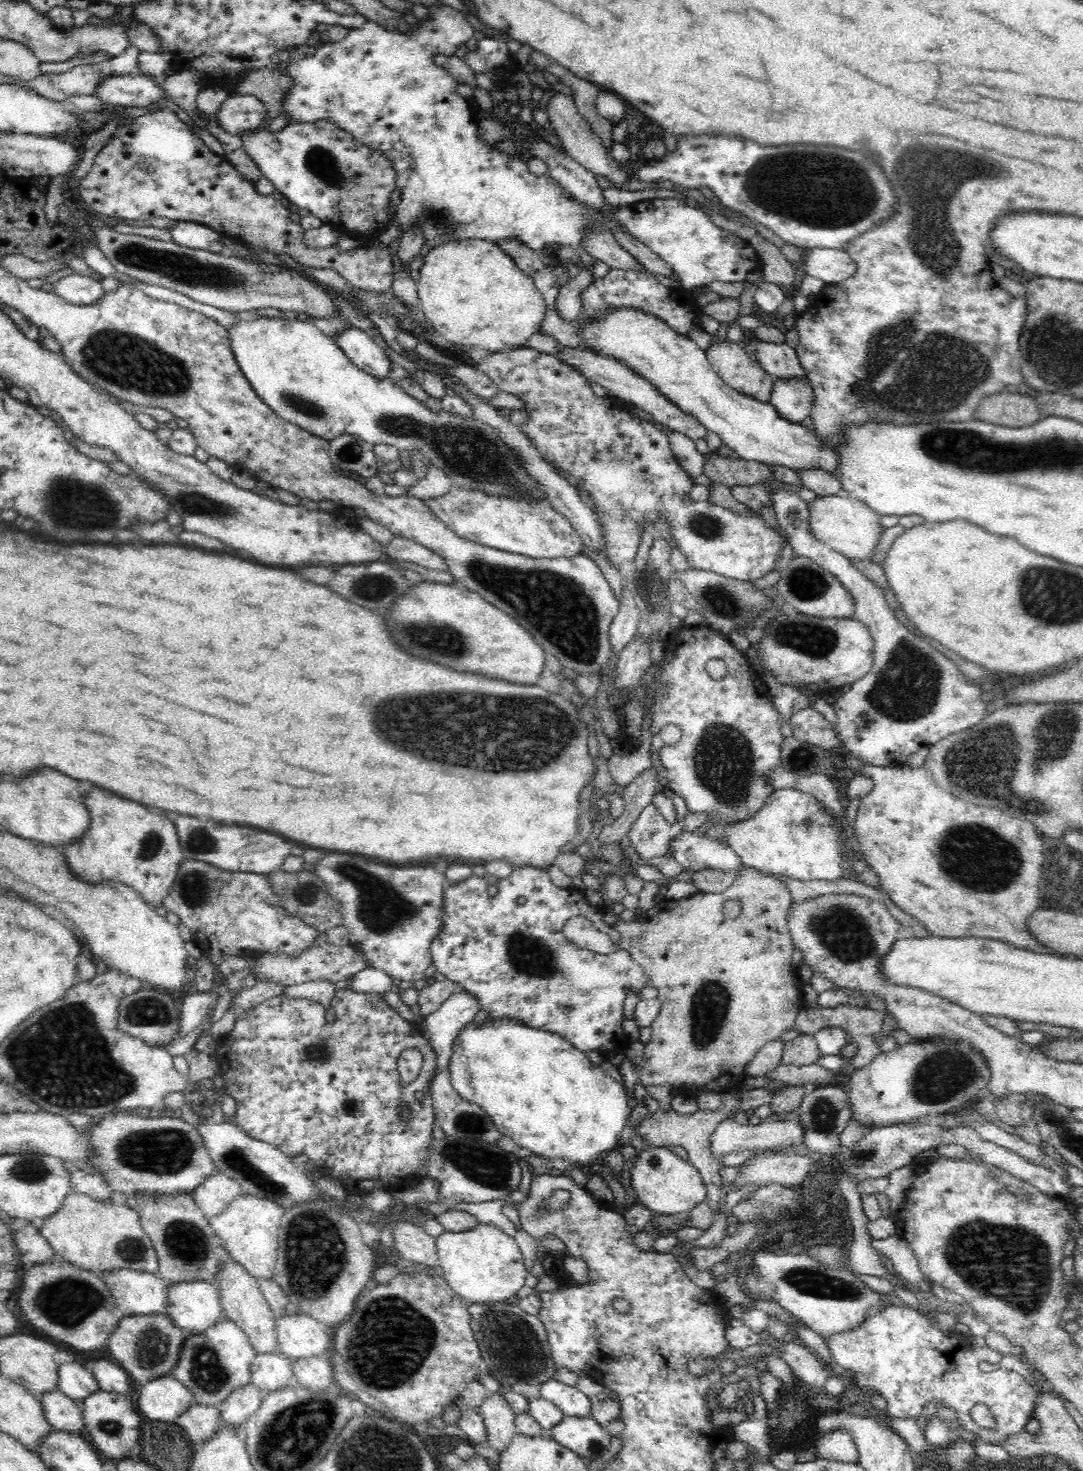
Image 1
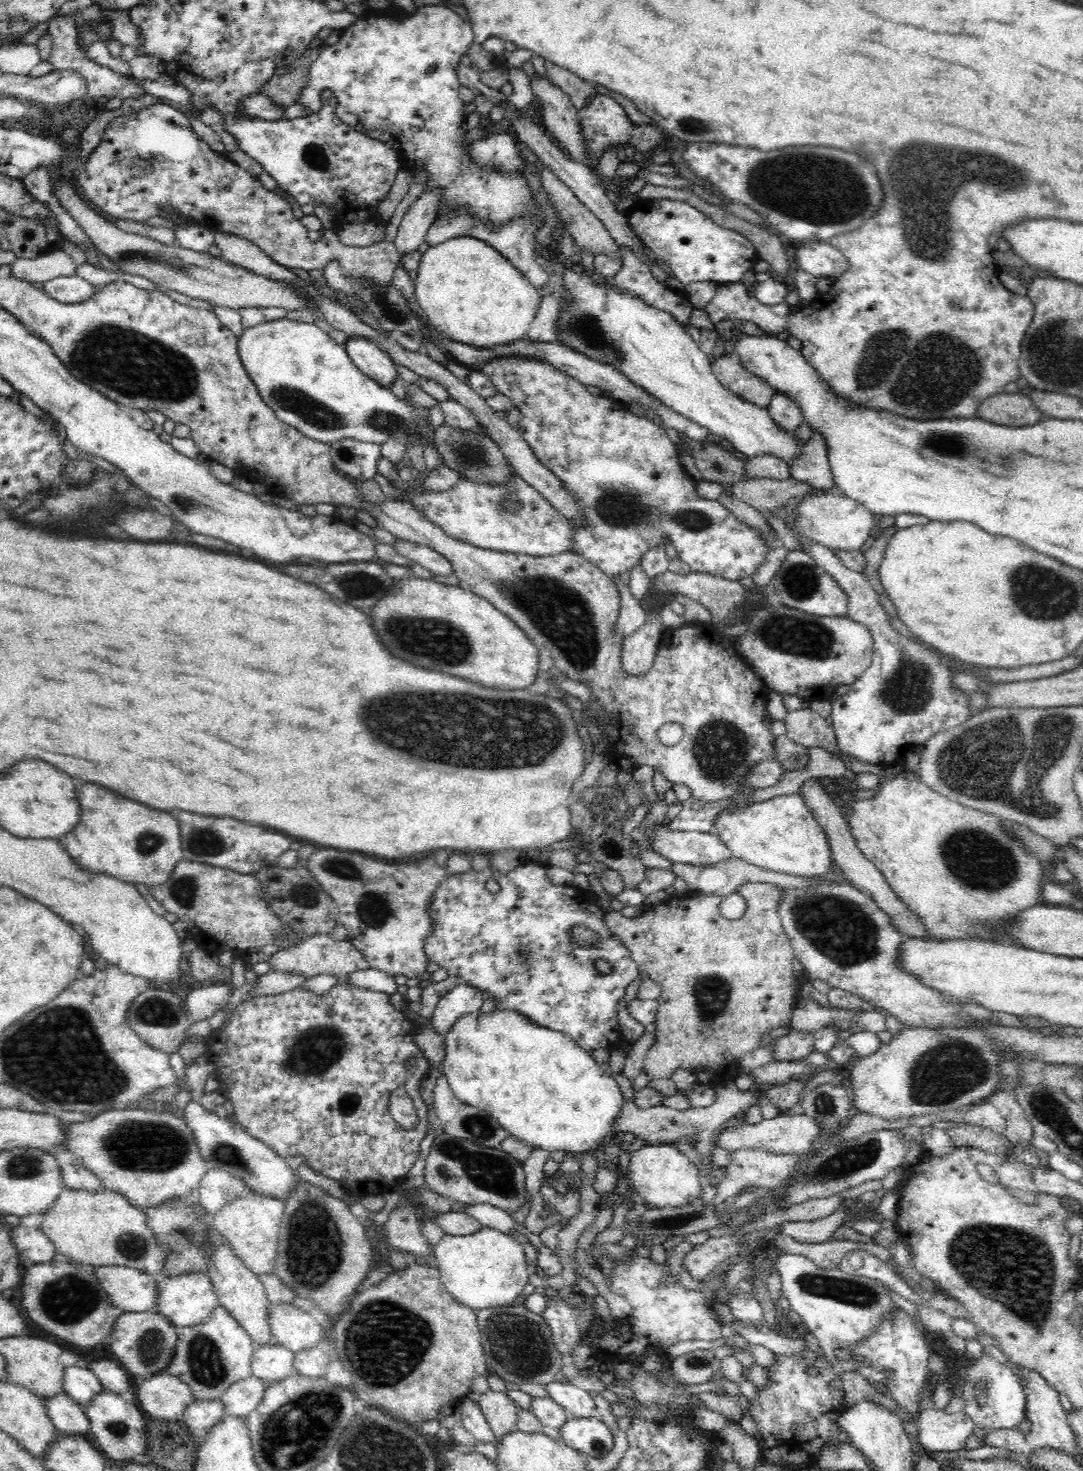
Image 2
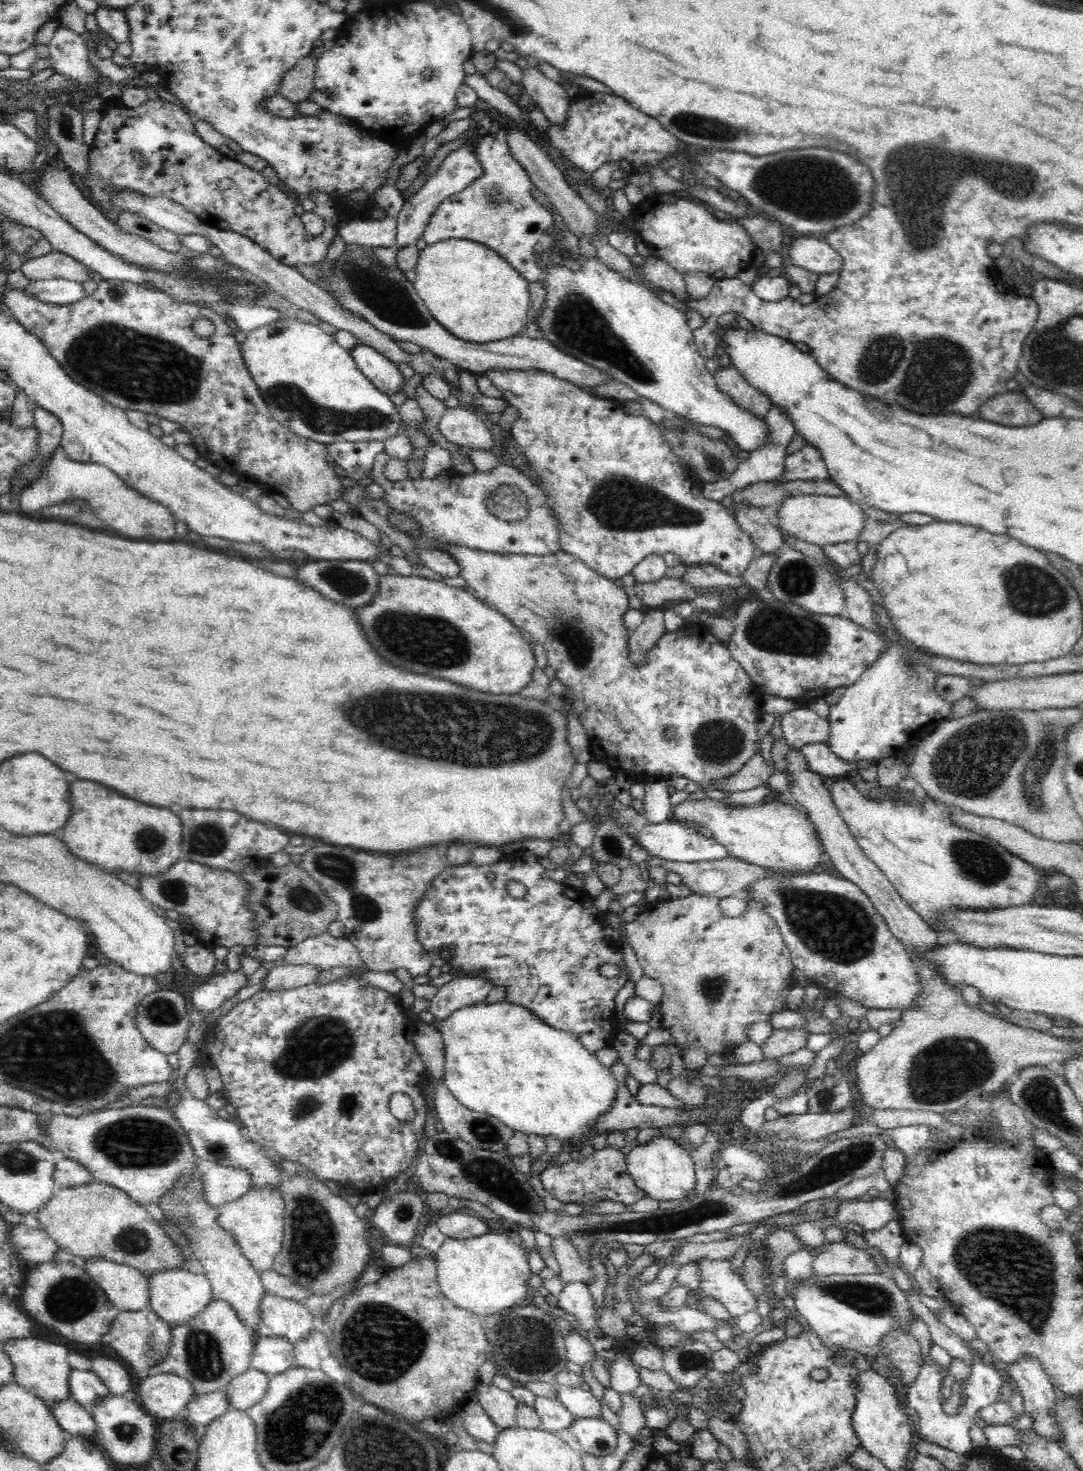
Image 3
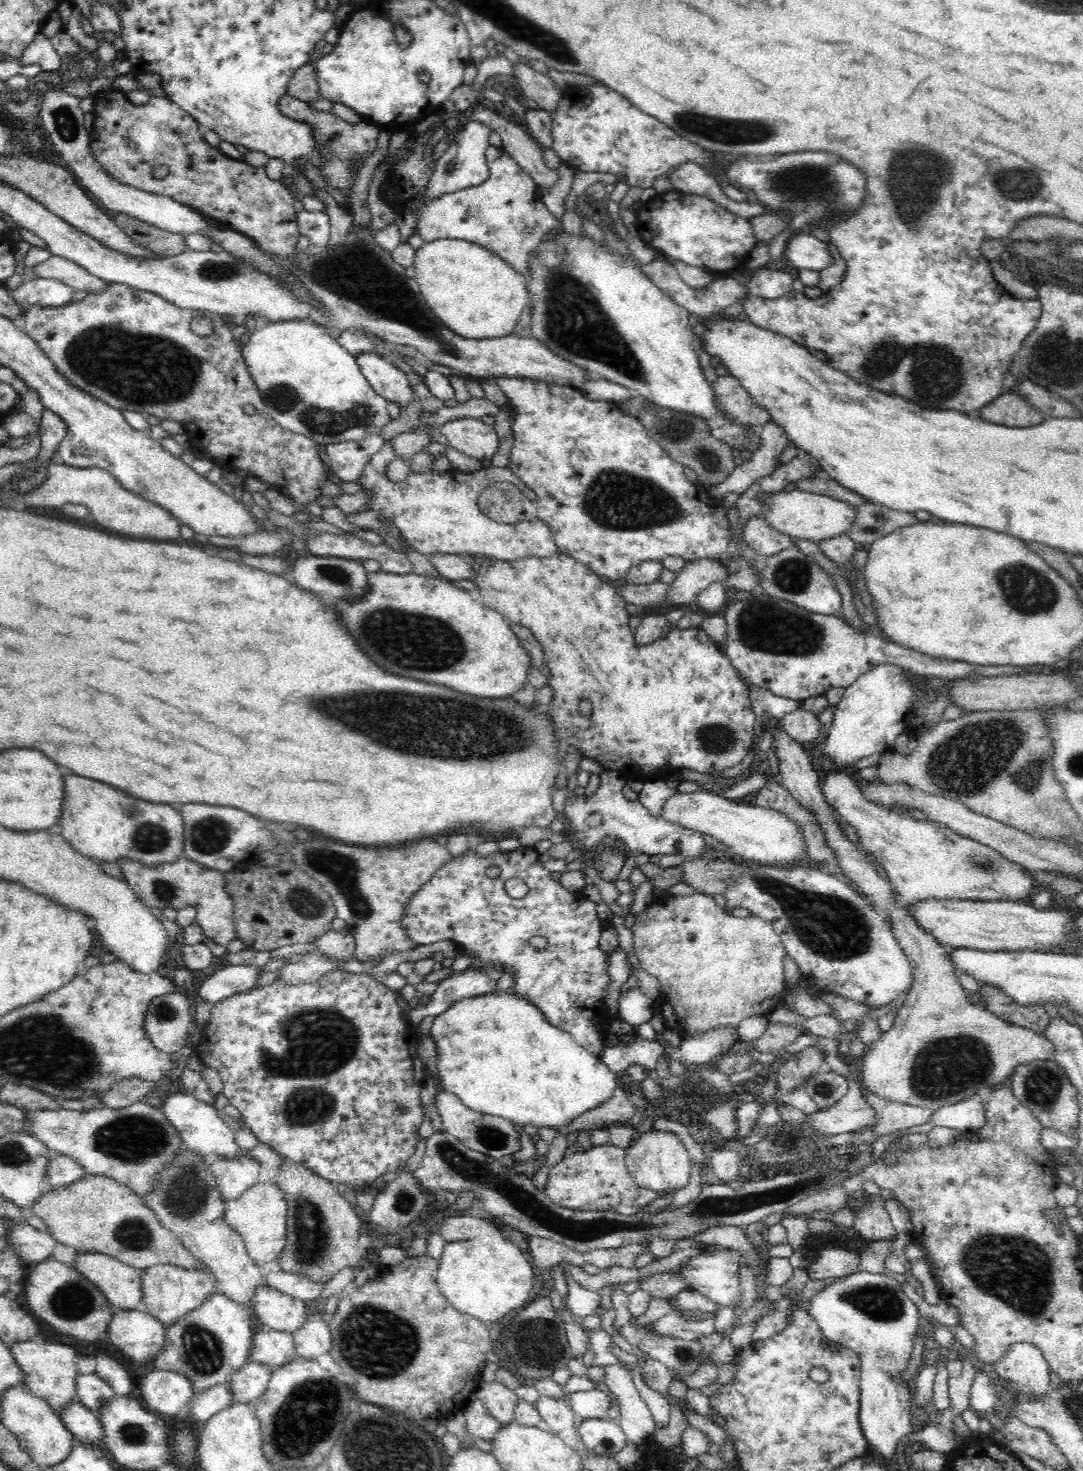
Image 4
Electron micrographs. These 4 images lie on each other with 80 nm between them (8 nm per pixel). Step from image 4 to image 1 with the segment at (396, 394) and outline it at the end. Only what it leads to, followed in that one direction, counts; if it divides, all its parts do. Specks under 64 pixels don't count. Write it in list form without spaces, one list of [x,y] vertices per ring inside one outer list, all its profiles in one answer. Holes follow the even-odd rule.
[[[345,326],[335,338],[336,344],[360,370],[378,379],[388,377],[391,361],[386,352],[364,330]]]

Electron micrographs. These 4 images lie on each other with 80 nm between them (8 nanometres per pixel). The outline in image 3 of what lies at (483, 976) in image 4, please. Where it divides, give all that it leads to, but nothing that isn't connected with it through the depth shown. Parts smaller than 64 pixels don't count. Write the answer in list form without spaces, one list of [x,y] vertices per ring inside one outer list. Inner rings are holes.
[[[460,975],[438,988],[428,1006],[428,1011],[433,1014],[436,1022],[443,1022],[460,1008],[485,1002],[492,988],[493,984],[489,980]]]

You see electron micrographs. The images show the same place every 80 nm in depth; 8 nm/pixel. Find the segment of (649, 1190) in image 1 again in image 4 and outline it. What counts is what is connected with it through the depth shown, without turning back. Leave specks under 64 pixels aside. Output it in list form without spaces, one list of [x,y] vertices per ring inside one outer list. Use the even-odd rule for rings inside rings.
[[[648,1131],[642,1133],[633,1145],[626,1148],[625,1165],[640,1187],[662,1192],[682,1190],[690,1180],[692,1159],[680,1138],[671,1131]]]

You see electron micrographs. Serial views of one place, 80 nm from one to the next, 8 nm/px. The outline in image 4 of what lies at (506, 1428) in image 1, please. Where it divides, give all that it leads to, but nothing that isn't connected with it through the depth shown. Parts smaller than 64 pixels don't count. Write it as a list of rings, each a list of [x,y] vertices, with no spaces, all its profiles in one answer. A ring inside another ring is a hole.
[[[495,1380],[481,1381],[474,1393],[503,1427],[514,1421],[514,1412],[519,1398],[513,1390],[506,1388],[506,1385]]]

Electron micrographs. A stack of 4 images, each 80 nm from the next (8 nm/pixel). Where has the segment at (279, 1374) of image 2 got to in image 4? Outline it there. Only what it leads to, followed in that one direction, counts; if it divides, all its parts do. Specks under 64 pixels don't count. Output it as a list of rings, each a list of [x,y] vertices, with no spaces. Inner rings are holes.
[[[279,1330],[257,1332],[253,1336],[250,1353],[250,1363],[260,1363],[260,1365],[272,1367],[274,1370],[280,1369],[298,1358],[295,1354],[293,1334]]]

